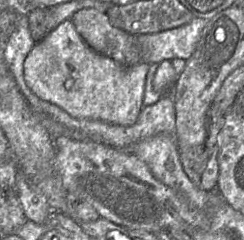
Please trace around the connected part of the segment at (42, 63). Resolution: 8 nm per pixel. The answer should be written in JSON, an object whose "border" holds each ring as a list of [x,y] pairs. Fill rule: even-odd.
{"border":[[[65,20],[41,41],[35,43],[24,61],[23,72],[26,85],[37,97],[59,106],[72,117],[128,126],[137,121],[143,108],[149,68],[150,64],[145,62],[130,66],[122,65],[95,52],[79,35],[72,20]]]}

